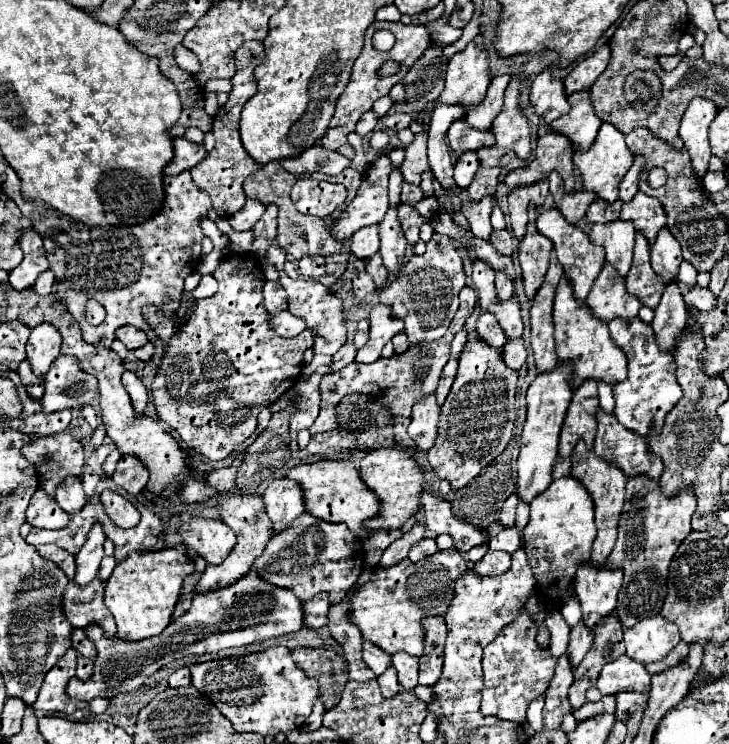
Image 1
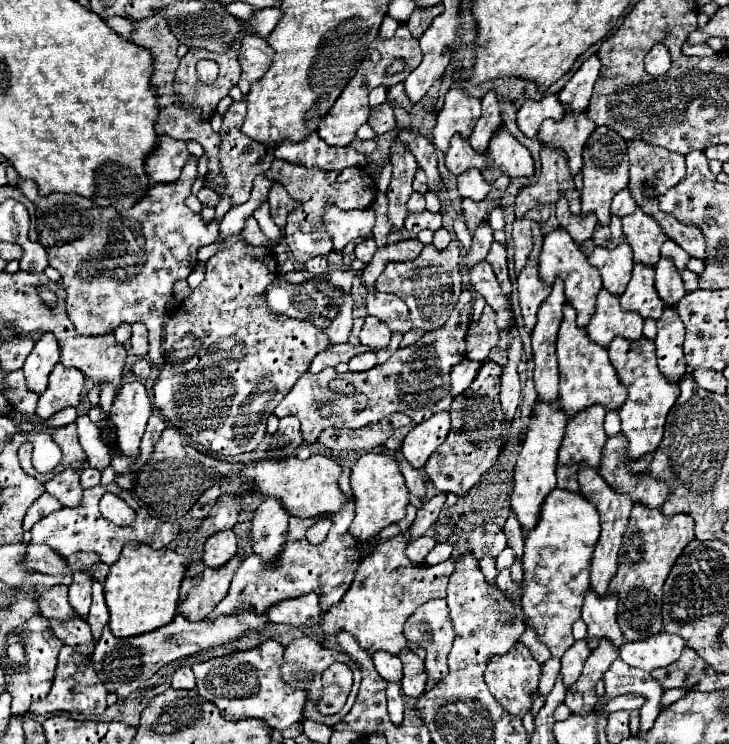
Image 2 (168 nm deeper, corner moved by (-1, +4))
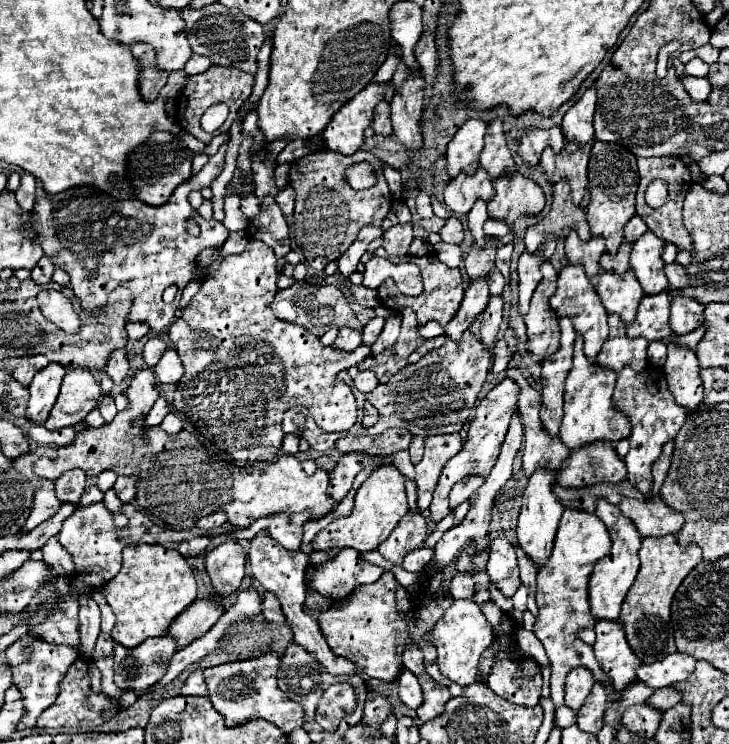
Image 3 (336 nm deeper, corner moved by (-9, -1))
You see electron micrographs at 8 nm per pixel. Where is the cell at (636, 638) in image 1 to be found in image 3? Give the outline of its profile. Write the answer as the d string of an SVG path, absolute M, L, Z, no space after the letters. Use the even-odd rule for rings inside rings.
M673 652L659 662L641 664L637 668L637 678L655 690L665 688L665 686L671 686L673 682L687 680L695 668L695 662L697 660L685 652Z

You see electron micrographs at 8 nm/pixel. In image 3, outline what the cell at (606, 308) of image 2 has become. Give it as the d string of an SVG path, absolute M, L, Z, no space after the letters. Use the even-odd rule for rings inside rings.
M609 314L609 338L595 360L601 366L611 366L615 372L625 364L639 372L647 364L647 344L645 338L629 338L625 334L625 322L619 316Z

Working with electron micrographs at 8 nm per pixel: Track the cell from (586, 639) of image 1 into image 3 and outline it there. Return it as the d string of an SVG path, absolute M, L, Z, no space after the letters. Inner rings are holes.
M585 666L573 668L565 680L565 706L577 710L589 696L593 682L595 680L591 676L591 670L587 670Z

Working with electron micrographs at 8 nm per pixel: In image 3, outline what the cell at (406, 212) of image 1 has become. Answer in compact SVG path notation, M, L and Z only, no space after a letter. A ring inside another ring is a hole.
M447 218L445 220L445 226L441 228L441 232L439 232L439 236L441 236L441 240L443 242L453 242L453 244L461 244L461 240L463 240L463 226L461 226L461 222L457 220L457 218Z

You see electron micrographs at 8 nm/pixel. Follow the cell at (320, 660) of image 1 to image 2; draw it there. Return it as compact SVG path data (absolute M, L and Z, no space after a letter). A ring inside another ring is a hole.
M301 637L301 639L295 639L291 641L287 647L285 647L285 655L283 655L283 665L281 665L281 679L285 683L289 683L291 687L297 687L297 689L303 689L307 691L309 699L305 703L305 711L303 711L303 719L311 719L311 721L319 721L319 723L325 723L329 727L335 727L339 723L339 719L345 717L345 713L337 713L337 715L331 715L331 717L323 717L317 709L315 709L315 701L321 697L321 673L335 661L341 661L345 665L349 665L349 669L353 671L353 691L349 695L349 701L347 703L355 703L355 695L357 695L357 689L359 689L359 683L361 683L361 671L359 671L359 665L345 653L341 651L333 651L333 649L325 649L321 647L317 641L313 641L311 637Z

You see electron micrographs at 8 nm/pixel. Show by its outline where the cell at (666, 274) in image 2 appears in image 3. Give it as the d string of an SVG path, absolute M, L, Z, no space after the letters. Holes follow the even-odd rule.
M687 296L671 298L671 330L675 334L689 334L703 322L703 306L697 300L689 300Z

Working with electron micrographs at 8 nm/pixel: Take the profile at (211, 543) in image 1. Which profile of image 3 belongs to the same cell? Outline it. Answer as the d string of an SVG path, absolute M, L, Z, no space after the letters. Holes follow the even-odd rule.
M237 540L215 546L205 556L205 568L217 594L229 596L245 576L245 550Z

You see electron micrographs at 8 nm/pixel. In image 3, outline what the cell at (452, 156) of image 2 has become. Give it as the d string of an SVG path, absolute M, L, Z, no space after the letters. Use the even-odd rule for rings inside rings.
M477 168L475 174L459 172L457 178L453 178L445 186L443 196L445 196L445 204L453 212L469 214L475 200L481 198L481 200L487 202L493 196L493 182L483 168Z

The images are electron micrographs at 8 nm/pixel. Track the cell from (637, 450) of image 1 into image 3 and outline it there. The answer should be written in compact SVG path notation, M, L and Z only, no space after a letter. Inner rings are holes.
M623 496L619 508L635 522L641 536L677 534L685 522L681 512L669 508L663 500L631 500Z

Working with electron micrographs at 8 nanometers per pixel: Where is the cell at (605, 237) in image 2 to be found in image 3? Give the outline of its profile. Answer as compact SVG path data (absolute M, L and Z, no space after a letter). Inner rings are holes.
M625 240L619 248L617 254L609 254L609 252L603 252L601 254L601 268L607 270L607 272L617 272L617 274L623 274L625 268L629 268L629 252L631 252L631 244Z

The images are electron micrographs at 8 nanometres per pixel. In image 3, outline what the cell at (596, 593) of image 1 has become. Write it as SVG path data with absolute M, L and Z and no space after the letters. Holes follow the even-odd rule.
M597 620L595 632L595 658L603 672L611 678L615 690L621 692L631 680L637 678L635 670L641 666L641 660L637 660L637 654L633 650L629 650L625 628L621 628L619 620Z

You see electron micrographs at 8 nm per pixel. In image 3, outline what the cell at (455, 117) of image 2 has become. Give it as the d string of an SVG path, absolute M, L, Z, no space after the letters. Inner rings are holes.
M467 120L455 132L455 136L447 144L447 152L445 152L451 178L455 178L461 170L465 170L465 172L477 170L485 130L487 130L487 124L483 120Z

